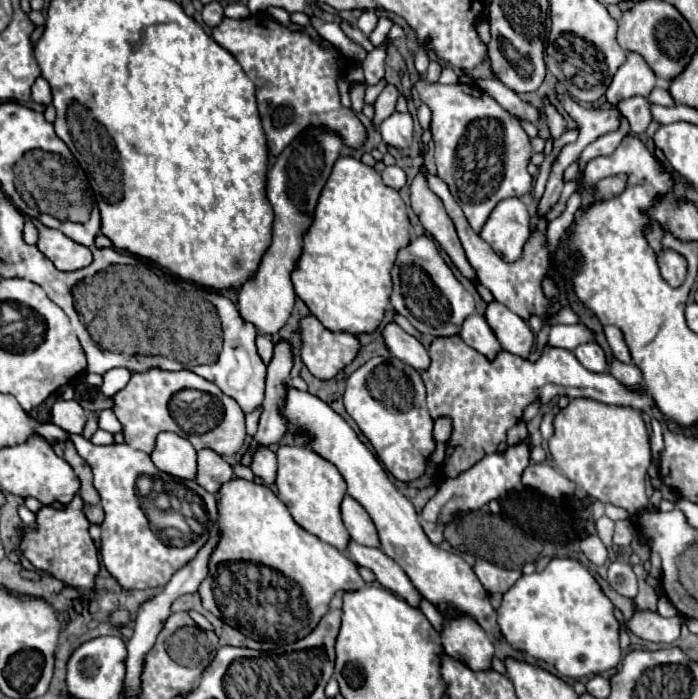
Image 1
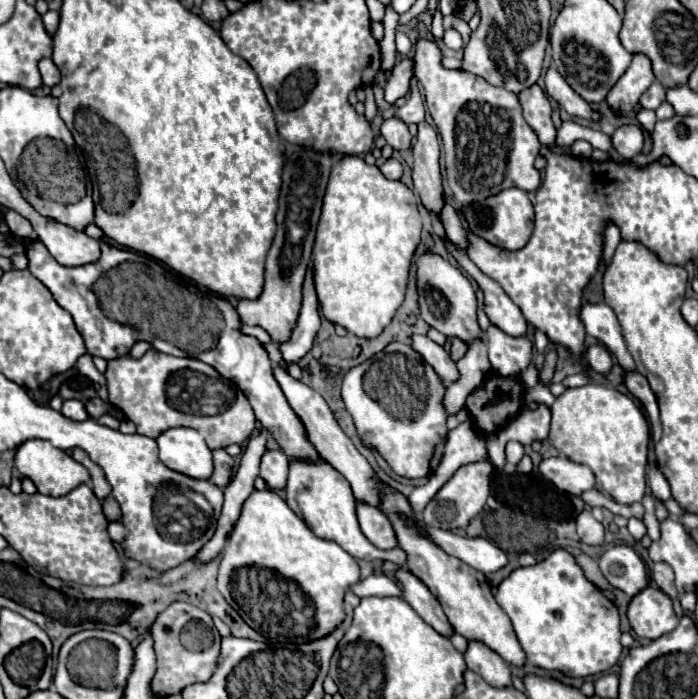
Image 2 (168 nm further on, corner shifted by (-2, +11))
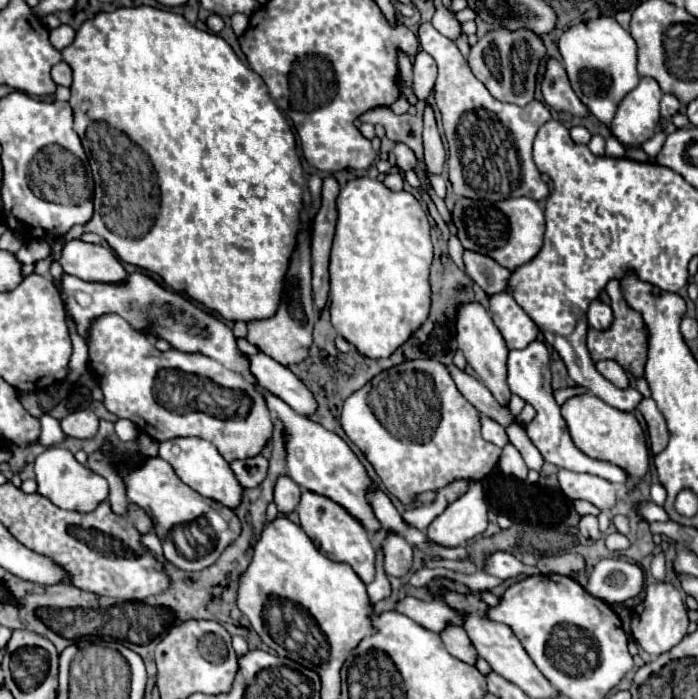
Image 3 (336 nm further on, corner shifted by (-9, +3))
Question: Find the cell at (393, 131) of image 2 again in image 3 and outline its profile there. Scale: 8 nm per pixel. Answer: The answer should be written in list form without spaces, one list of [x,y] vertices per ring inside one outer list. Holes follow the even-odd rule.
[[[395,144],[393,154],[397,156],[397,166],[401,170],[413,170],[417,166],[417,156],[415,152],[411,152],[411,148],[407,148],[407,144]]]

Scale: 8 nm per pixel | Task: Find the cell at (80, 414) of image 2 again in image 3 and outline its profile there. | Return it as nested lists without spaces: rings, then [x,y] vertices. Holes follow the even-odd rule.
[[[77,410],[61,420],[61,428],[71,438],[87,440],[87,438],[93,438],[97,434],[99,418],[91,410]]]

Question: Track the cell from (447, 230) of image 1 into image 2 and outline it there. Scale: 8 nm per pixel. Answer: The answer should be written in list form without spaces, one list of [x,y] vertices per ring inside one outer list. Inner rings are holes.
[[[420,122],[414,144],[414,188],[422,204],[436,214],[440,214],[440,204],[444,204],[438,160],[440,160],[438,134],[428,122]]]

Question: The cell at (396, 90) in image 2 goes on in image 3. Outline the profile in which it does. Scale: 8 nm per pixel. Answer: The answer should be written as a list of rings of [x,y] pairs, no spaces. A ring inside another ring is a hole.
[[[419,52],[413,62],[413,94],[417,100],[427,100],[427,96],[433,90],[437,76],[437,66],[435,60],[427,52]]]

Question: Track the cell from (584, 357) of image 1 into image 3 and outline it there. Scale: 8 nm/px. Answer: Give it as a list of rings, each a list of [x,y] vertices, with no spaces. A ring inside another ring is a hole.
[[[601,360],[595,364],[595,368],[609,380],[613,382],[617,388],[627,388],[629,386],[629,378],[625,374],[625,370],[615,362],[615,360]]]

